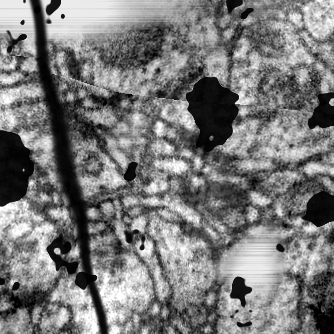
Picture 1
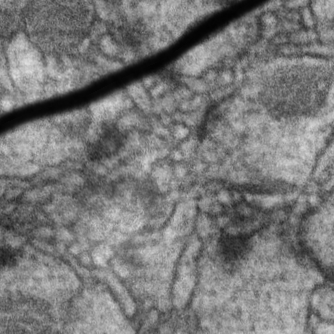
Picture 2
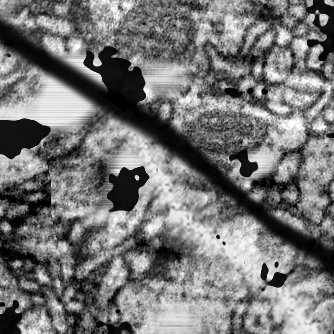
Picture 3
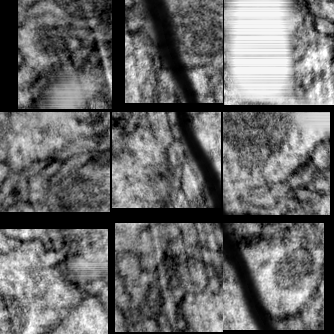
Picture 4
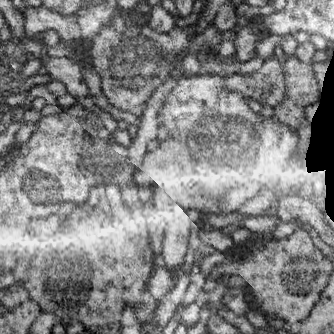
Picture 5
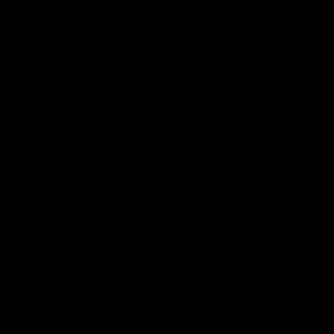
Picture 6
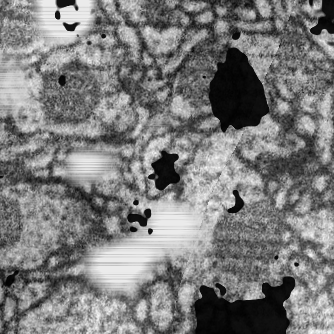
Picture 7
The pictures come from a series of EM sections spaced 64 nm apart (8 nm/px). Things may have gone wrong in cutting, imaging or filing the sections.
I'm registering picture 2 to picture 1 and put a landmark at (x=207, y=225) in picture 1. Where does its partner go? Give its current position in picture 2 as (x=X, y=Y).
(x=122, y=236)

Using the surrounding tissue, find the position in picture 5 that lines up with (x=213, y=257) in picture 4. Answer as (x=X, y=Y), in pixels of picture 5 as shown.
(x=196, y=318)

